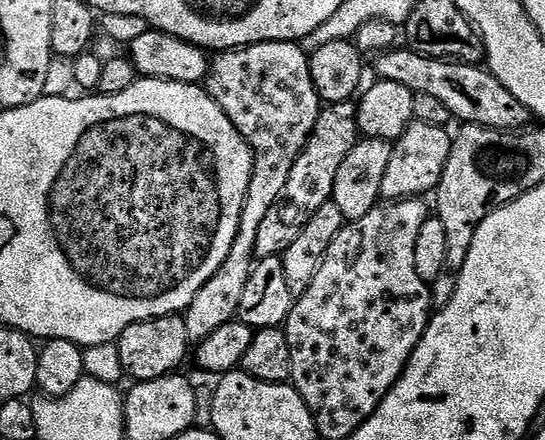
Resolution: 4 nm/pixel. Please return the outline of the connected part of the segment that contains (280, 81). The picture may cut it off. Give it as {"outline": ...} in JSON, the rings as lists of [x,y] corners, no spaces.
{"outline":[[[297,41],[253,43],[235,51],[214,54],[203,86],[253,150],[253,172],[239,233],[235,233],[235,245],[231,245],[227,261],[215,269],[215,277],[195,293],[195,301],[191,301],[183,313],[187,333],[193,341],[211,337],[215,329],[237,319],[243,288],[247,286],[247,277],[251,277],[255,262],[255,236],[259,234],[259,224],[280,199],[283,185],[287,185],[287,177],[291,177],[291,165],[295,165],[307,145],[323,106],[315,81],[311,81],[309,55]]]}

